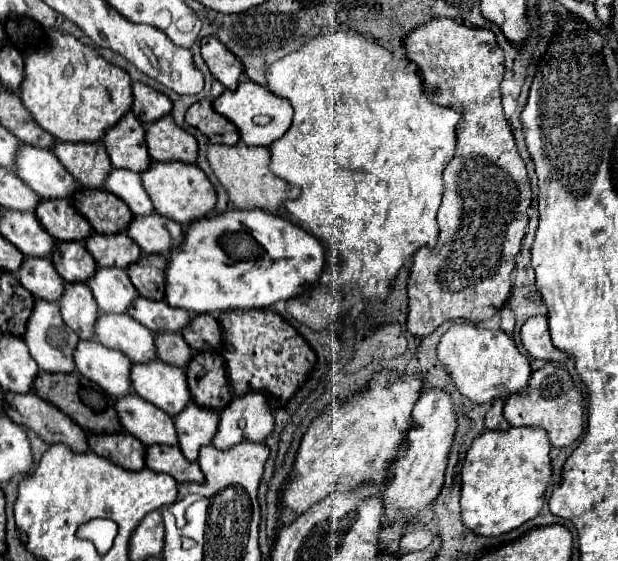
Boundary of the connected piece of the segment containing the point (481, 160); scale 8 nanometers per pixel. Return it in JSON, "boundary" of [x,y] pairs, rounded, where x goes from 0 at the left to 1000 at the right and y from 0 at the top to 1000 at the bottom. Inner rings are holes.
{"boundary":[[[702,32],[689,43],[683,43],[680,50],[670,50],[657,71],[654,71],[654,86],[657,86],[657,100],[660,107],[667,107],[676,118],[680,139],[683,139],[683,153],[686,153],[686,168],[693,171],[693,178],[699,178],[709,189],[722,189],[722,193],[735,193],[748,203],[741,228],[738,228],[738,278],[731,282],[731,289],[722,296],[718,303],[718,353],[715,353],[715,367],[709,374],[709,399],[712,399],[712,424],[709,435],[702,442],[680,442],[670,456],[670,471],[667,471],[667,485],[660,496],[660,528],[663,528],[663,542],[660,542],[660,567],[657,567],[657,585],[667,599],[673,602],[686,602],[693,595],[702,592],[702,585],[709,585],[715,574],[722,570],[790,570],[796,563],[803,563],[812,549],[812,542],[822,535],[825,528],[825,513],[828,513],[828,481],[832,481],[832,463],[835,453],[841,449],[841,435],[845,424],[851,417],[851,403],[854,403],[854,371],[861,360],[861,342],[858,342],[858,324],[854,324],[854,310],[851,310],[851,296],[835,267],[835,253],[828,242],[828,232],[822,225],[822,214],[816,210],[812,200],[812,185],[809,185],[809,146],[816,139],[816,93],[812,86],[803,78],[799,57],[796,53],[777,53],[777,50],[757,50],[751,43],[741,43],[728,32]]]}

